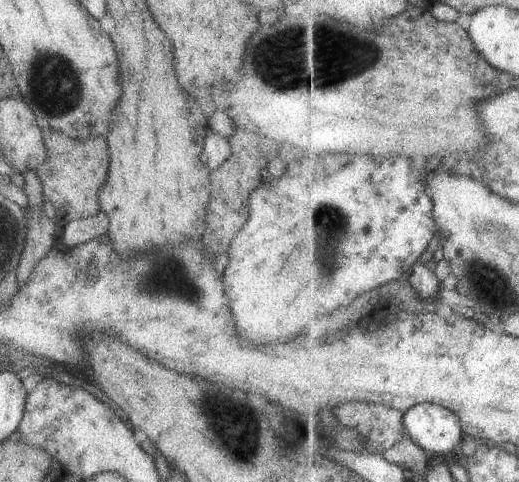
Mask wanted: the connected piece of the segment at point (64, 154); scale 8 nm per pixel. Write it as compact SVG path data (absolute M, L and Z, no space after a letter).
M48 127L41 129L41 139L46 156L45 161L35 171L41 182L43 197L56 207L56 215L73 216L52 217L54 222L62 221L68 224L70 221L78 220L78 216L98 214L100 207L97 192L105 183L109 165L106 139L102 139L100 135L90 138L70 138Z

